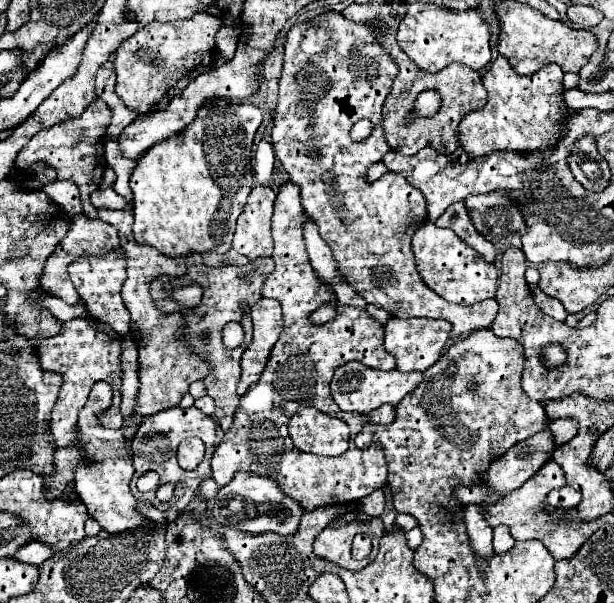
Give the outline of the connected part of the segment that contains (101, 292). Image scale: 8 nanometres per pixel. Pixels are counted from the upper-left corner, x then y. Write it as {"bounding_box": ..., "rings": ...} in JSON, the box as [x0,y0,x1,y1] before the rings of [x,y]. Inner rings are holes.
{"bounding_box":[69,253,129,335],"rings":[[[109,253],[103,259],[73,261],[69,265],[69,275],[71,275],[71,281],[73,281],[81,301],[91,311],[91,315],[97,315],[99,321],[109,323],[119,335],[127,335],[127,331],[129,331],[129,311],[121,301],[121,287],[123,287],[123,281],[127,279],[125,257],[121,253]]]}

